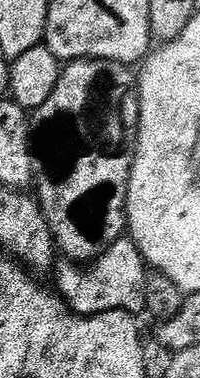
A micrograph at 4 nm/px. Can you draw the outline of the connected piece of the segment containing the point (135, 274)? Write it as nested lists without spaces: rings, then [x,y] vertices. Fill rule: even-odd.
[[[118,240],[91,264],[67,260],[60,262],[56,268],[57,291],[78,316],[99,316],[100,313],[116,311],[138,316],[145,311],[148,272],[133,240]]]

